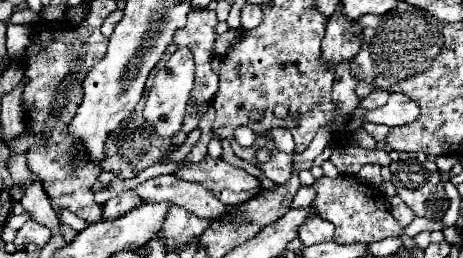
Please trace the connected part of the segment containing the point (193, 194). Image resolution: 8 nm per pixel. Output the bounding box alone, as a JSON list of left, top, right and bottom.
[136,175,226,219]

